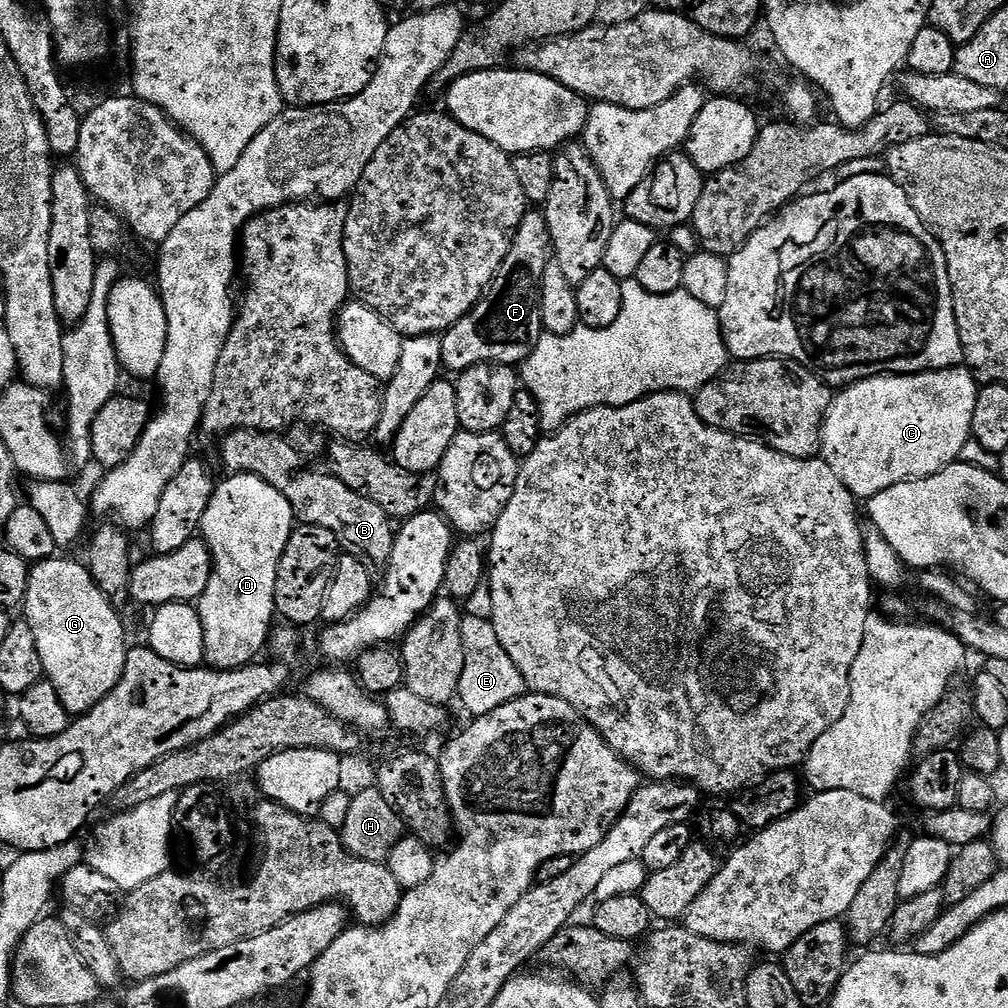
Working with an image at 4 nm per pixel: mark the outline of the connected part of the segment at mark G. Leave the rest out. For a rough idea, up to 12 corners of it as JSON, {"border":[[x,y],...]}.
{"border":[[81,561],[31,565],[22,616],[69,717],[130,644]]}

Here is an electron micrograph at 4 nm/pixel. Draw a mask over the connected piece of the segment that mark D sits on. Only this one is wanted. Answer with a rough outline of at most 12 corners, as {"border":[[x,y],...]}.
{"border":[[225,475],[202,514],[212,555],[204,664],[270,644],[298,521],[270,482]]}

